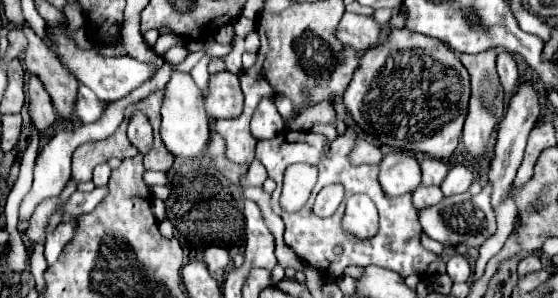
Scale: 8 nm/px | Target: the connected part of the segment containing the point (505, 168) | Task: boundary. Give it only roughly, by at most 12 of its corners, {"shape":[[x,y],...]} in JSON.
{"shape":[[520,81],[498,125],[490,167],[500,205],[522,163],[540,103]]}

